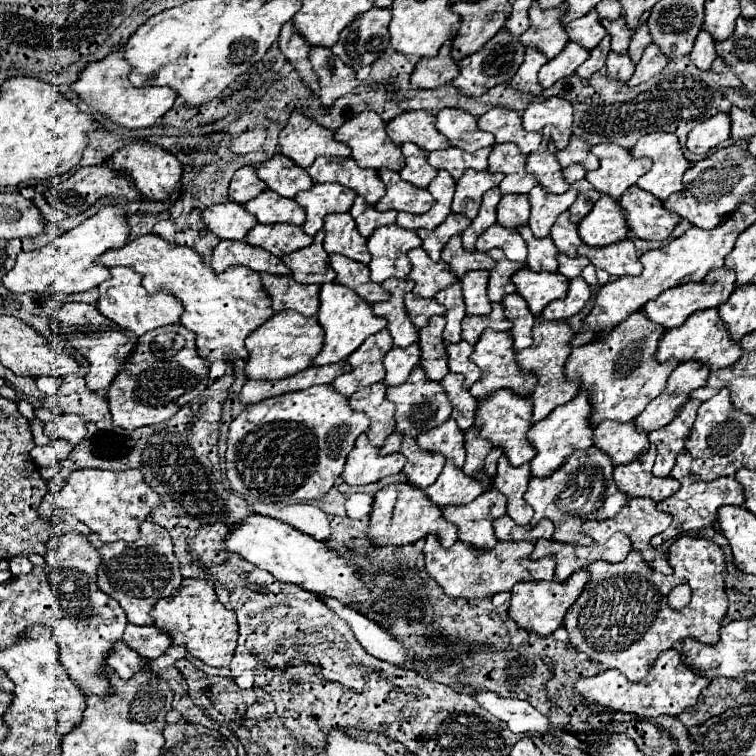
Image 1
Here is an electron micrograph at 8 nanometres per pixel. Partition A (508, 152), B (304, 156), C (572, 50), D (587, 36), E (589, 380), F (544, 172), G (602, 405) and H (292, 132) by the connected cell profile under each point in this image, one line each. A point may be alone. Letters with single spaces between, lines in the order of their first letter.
A
B H
C
D
E G
F

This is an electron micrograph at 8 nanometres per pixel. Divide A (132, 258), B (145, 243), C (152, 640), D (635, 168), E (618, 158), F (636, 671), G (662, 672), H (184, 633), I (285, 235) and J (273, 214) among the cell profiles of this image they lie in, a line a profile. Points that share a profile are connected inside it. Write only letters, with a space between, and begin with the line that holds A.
A B
C
D E
F
G
H
I
J

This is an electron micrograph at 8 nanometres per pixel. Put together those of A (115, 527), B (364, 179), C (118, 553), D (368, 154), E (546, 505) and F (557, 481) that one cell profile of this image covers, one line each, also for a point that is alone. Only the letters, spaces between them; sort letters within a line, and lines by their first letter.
A
B
C
D
E F

